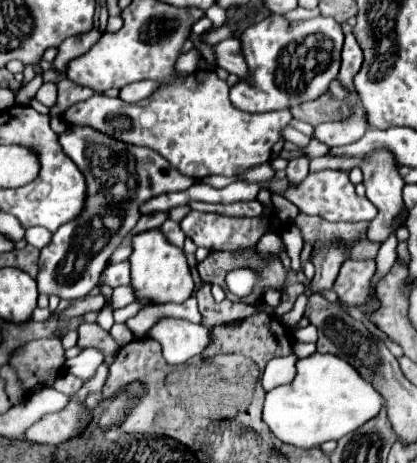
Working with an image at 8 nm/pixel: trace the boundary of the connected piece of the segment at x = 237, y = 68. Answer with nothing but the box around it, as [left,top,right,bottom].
[214,37,250,83]

